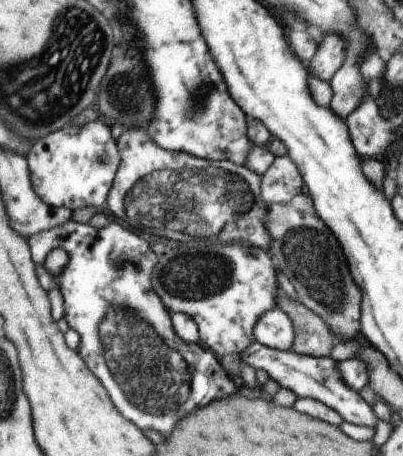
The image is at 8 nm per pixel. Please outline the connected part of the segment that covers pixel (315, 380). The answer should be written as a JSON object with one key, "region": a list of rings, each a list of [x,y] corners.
{"region":[[[256,341],[242,351],[239,357],[244,364],[248,364],[254,369],[262,368],[280,387],[291,390],[297,398],[306,397],[321,402],[324,406],[335,410],[342,420],[346,420],[352,425],[373,428],[376,424],[378,418],[371,410],[371,406],[355,390],[342,382],[342,378],[336,370],[336,360],[330,357],[296,354],[293,350],[281,351]]]}

